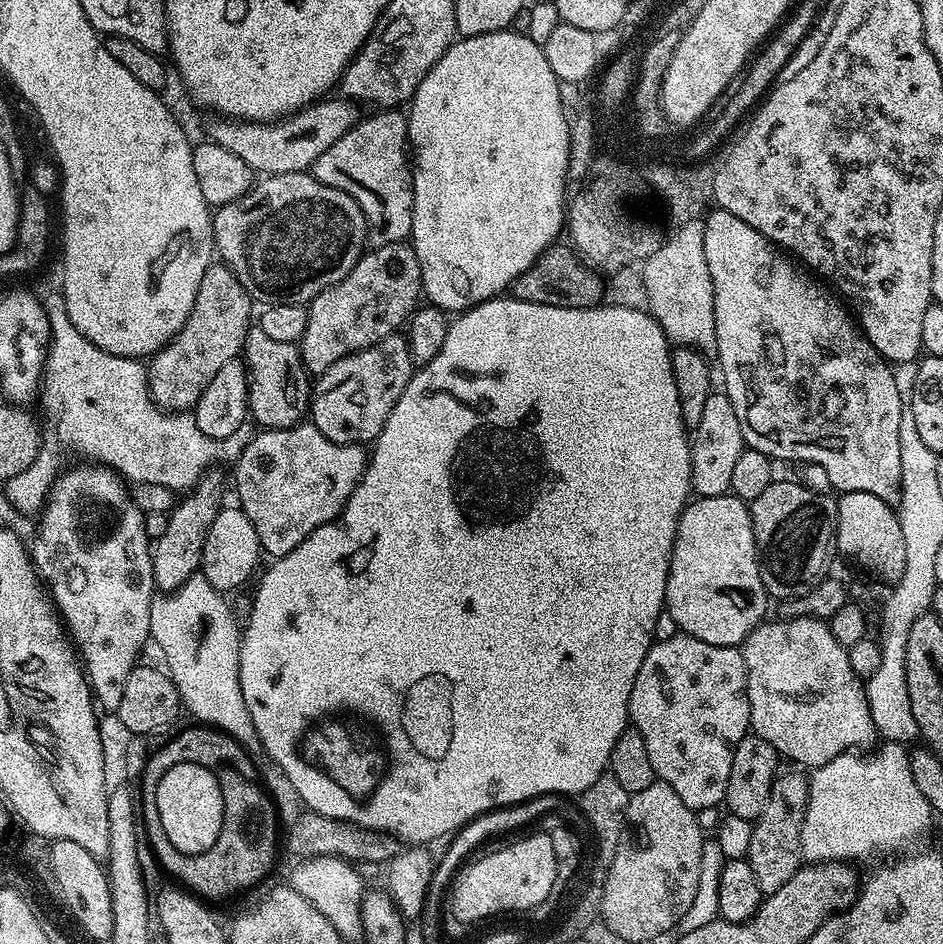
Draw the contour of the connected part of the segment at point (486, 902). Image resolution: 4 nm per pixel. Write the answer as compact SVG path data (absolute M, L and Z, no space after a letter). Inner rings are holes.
M544 832L524 836L497 852L488 852L481 860L465 863L454 877L455 911L471 922L496 916L499 912L520 912L546 900L555 882L555 856L551 838Z

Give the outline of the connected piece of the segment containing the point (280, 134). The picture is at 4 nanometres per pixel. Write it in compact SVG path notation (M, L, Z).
M321 98L301 108L300 111L293 112L290 116L282 116L279 120L267 122L212 118L208 124L207 139L218 146L226 146L226 150L230 150L230 154L238 154L238 158L242 158L242 162L246 162L246 166L250 166L253 173L277 176L287 172L306 172L311 169L314 161L322 158L322 154L326 154L326 150L330 150L330 146L334 146L334 142L338 142L338 138L342 138L342 134L346 134L352 129L362 116L362 112L359 112L361 109L349 99L328 99L332 98Z

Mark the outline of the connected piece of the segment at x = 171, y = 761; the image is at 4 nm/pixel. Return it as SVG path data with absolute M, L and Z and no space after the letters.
M194 726L196 728L184 728L177 736L172 736L160 749L153 751L145 762L142 777L138 781L138 787L144 791L144 805L139 805L138 812L142 817L142 832L147 835L152 828L160 828L162 818L158 818L158 806L156 805L156 791L158 782L162 782L162 774L166 770L174 770L174 766L193 764L194 766L206 766L213 770L233 768L242 778L253 778L257 775L256 764L251 760L249 749L245 748L240 741L235 740L227 732L211 726Z

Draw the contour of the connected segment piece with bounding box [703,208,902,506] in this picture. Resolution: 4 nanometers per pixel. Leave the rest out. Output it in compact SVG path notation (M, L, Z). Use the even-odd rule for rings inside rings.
M721 208L709 211L703 217L703 222L706 266L710 266L710 282L714 286L714 318L716 319L714 356L720 359L720 372L724 375L722 391L730 398L734 406L734 414L738 414L738 426L742 426L742 438L745 445L772 457L776 462L800 460L799 462L822 466L826 474L830 474L833 489L841 493L865 491L866 494L877 495L888 505L899 505L902 458L898 454L898 425L902 422L902 401L898 399L898 386L894 386L894 374L889 361L880 356L878 350L874 350L874 346L860 331L857 321L850 315L849 309L835 295L832 297L826 289L819 288L815 284L817 283L815 279L807 280L799 272L801 269L787 255L777 251L772 241L758 234L754 226L746 226L742 218L734 218L734 214Z

